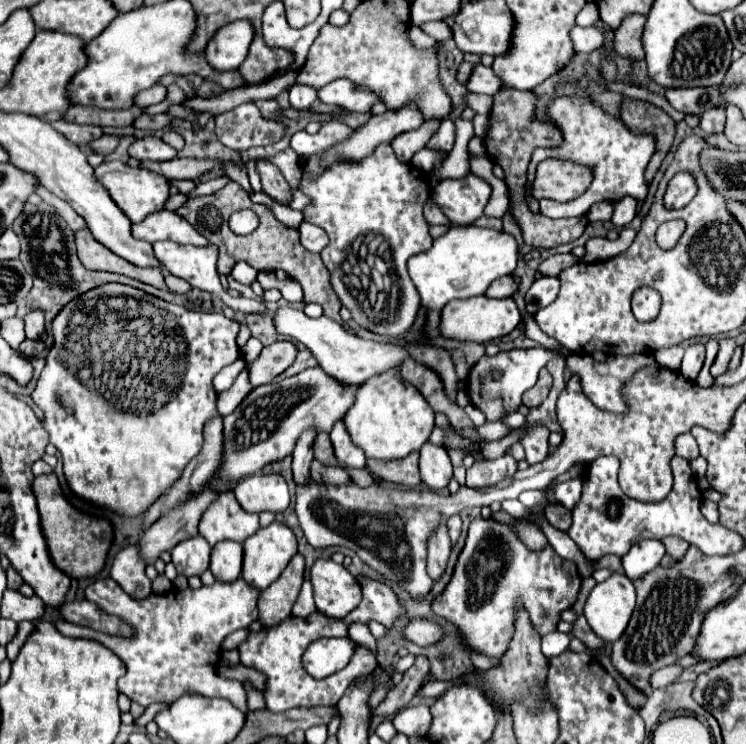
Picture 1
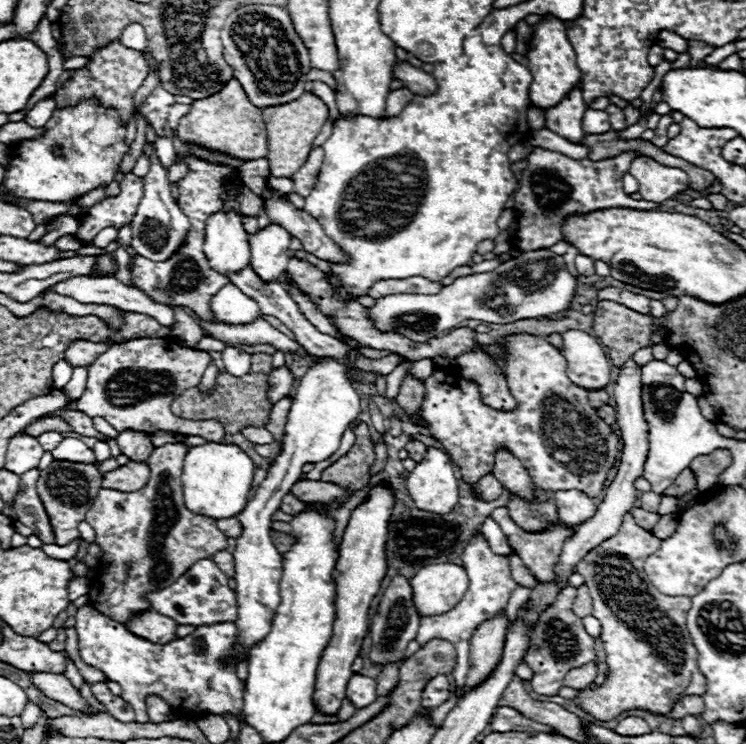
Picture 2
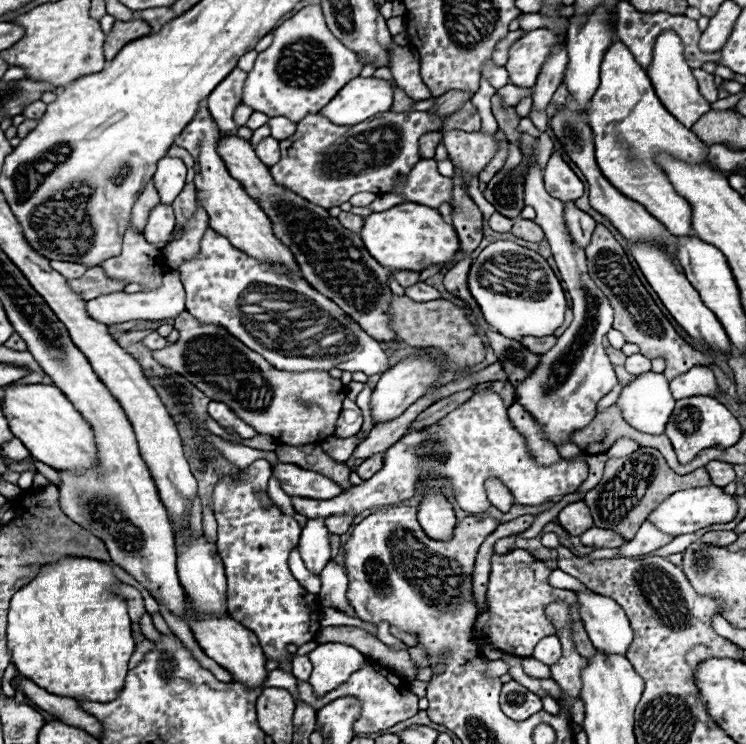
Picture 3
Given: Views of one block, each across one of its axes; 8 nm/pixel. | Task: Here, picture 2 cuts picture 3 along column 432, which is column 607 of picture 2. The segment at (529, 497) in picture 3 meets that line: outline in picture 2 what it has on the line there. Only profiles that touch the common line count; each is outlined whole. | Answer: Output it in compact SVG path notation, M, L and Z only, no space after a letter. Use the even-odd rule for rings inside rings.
M524 332L508 334L498 344L498 348L502 350L508 388L510 388L512 396L516 398L518 408L510 410L510 412L502 412L502 410L494 410L494 408L486 406L482 402L478 384L472 380L466 380L462 376L460 366L452 366L452 364L450 366L438 366L428 376L424 402L420 404L420 410L418 410L418 416L426 422L428 432L438 442L442 442L442 446L452 456L452 460L458 464L462 480L470 486L476 484L482 476L492 474L494 462L496 462L496 452L500 448L506 448L510 454L514 454L524 464L524 468L532 476L532 482L540 490L558 492L560 488L576 488L576 490L582 490L588 496L596 498L604 488L608 470L616 462L620 438L598 416L596 408L590 406L588 390L570 382L570 378L566 376L566 360L558 348L548 344L544 338L530 336Z

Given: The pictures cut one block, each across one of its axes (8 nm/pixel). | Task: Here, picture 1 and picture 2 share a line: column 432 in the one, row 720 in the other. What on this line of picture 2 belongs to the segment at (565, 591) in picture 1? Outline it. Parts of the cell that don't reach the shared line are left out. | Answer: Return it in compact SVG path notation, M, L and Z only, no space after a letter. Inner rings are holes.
M624 514L622 526L616 536L608 538L604 544L588 552L588 556L574 568L574 572L584 576L584 584L590 588L590 596L594 602L592 616L600 620L602 624L602 642L606 650L606 664L610 668L610 674L604 684L596 686L590 684L584 690L578 690L578 698L574 702L592 714L598 720L612 720L618 714L626 710L644 710L654 716L664 716L672 710L678 696L702 696L706 692L706 680L698 670L696 658L698 652L692 644L692 638L686 630L686 612L690 610L690 598L688 596L664 596L660 594L648 580L644 572L644 560L660 548L660 540L652 534L640 528L632 514Z

